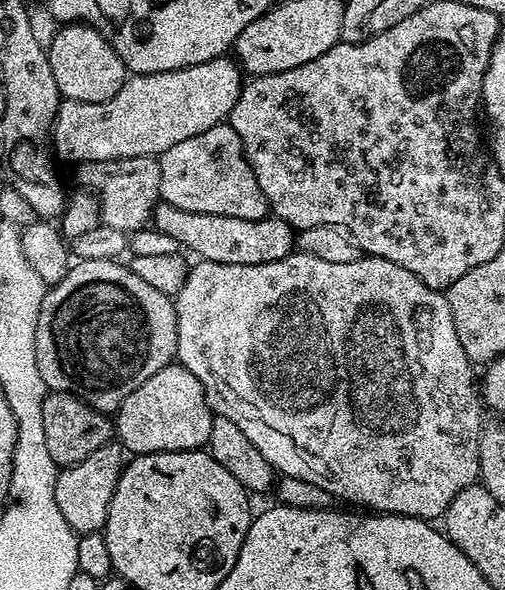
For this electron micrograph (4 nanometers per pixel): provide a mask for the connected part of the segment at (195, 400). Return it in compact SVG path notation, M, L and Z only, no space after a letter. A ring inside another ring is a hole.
M173 364L154 372L146 384L138 384L114 414L114 434L129 455L161 454L175 450L198 450L207 447L214 411L204 395L204 385L186 367Z

